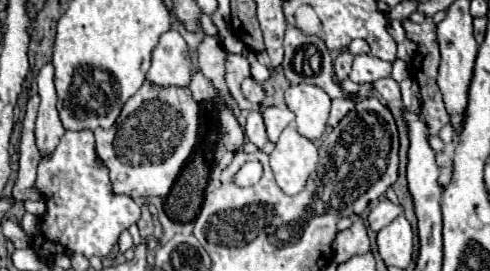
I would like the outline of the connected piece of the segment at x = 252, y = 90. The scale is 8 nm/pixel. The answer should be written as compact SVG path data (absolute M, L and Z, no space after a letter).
M251 77L241 83L241 89L243 89L243 95L245 95L251 103L255 103L255 105L259 105L259 103L263 103L263 101L267 99L267 93L265 93L263 85L257 83L257 81L253 81Z

